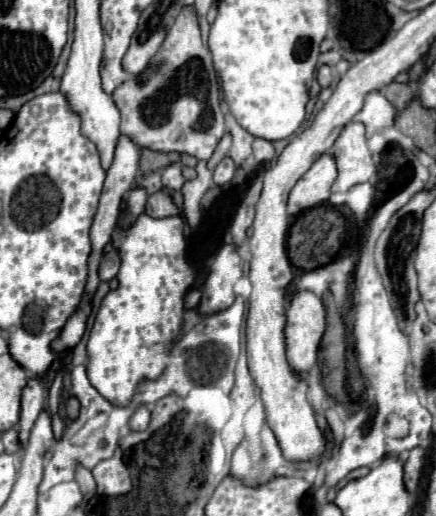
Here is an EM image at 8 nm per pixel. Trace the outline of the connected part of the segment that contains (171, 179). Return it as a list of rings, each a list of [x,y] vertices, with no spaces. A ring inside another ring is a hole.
[[[171,164],[167,168],[163,168],[163,186],[167,190],[181,190],[181,186],[185,184],[185,178],[181,174],[181,164]]]

